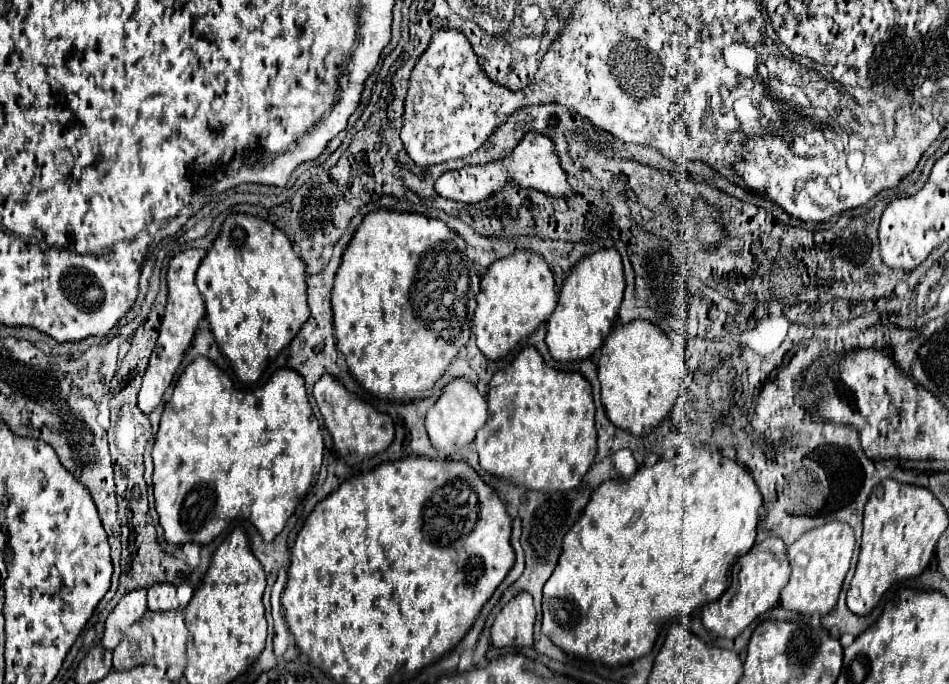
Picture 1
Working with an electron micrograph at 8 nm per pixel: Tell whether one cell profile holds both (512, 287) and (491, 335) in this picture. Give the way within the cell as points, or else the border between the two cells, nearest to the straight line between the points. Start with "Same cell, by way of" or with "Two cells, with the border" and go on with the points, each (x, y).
Same cell, by way of (499, 321)

